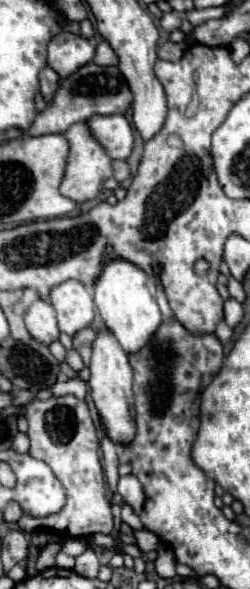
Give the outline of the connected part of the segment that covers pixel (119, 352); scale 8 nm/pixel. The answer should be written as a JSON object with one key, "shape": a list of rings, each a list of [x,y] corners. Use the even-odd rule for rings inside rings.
{"shape":[[[106,329],[98,333],[94,347],[92,347],[92,361],[90,361],[90,393],[94,405],[100,415],[100,423],[106,431],[106,437],[112,443],[128,445],[134,439],[134,417],[132,417],[132,367],[128,363],[128,355],[120,347],[118,339]]]}

